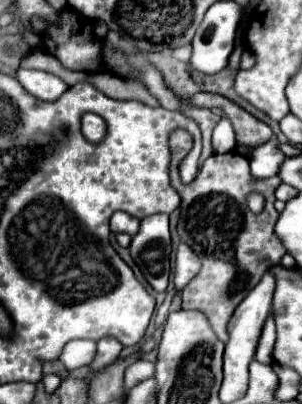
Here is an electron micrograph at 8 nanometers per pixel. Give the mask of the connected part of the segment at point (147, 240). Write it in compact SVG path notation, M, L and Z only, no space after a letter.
M149 215L141 221L139 233L129 245L133 261L139 265L147 283L157 291L165 293L169 283L169 255L171 255L171 235L169 235L169 215Z

